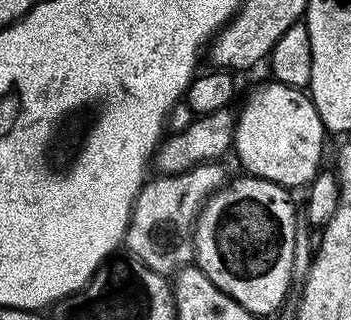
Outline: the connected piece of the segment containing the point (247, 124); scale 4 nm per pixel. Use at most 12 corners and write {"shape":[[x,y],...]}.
{"shape":[[263,84],[237,112],[242,171],[288,190],[323,160],[304,89]]}

